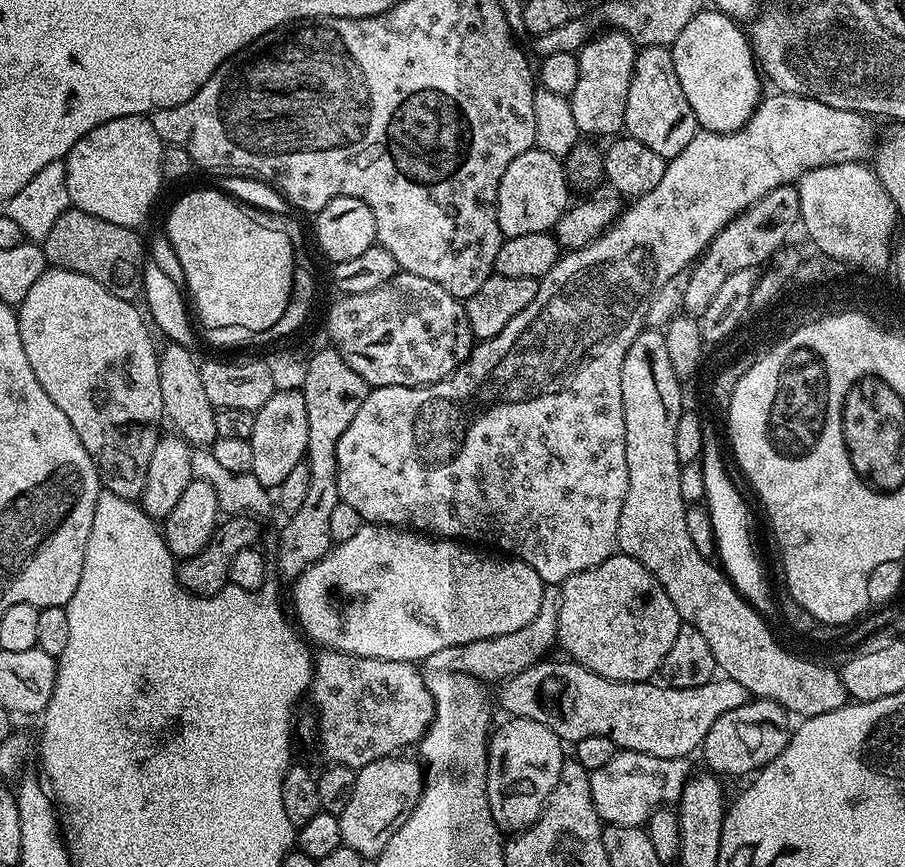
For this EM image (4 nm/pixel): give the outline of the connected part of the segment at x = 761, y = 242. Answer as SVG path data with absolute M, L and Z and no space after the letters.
M784 184L780 188L770 190L770 194L763 196L754 206L750 206L740 216L735 216L731 222L720 231L713 240L708 243L707 248L700 253L698 259L691 265L686 282L686 294L684 295L683 311L689 316L699 318L706 310L713 297L717 296L717 291L721 289L730 274L737 273L738 270L747 268L759 269L767 265L777 252L785 247L788 235L792 232L792 227L800 224L800 190L799 187L791 184Z

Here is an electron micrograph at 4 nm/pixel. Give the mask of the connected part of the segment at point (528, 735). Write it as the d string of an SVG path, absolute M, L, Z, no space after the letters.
M508 718L505 721L497 732L495 729L491 733L488 741L488 805L490 814L496 825L500 827L501 833L515 834L524 828L529 828L540 817L544 803L548 801L548 796L558 782L558 774L564 765L566 753L560 737L554 730L542 726L542 722L515 718Z

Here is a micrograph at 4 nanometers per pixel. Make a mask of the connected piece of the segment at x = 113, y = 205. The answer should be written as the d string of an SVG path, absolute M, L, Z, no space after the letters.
M147 115L123 116L94 126L90 134L74 142L63 159L71 207L114 222L114 226L139 229L140 223L152 212L160 184L165 183L162 174L165 147Z

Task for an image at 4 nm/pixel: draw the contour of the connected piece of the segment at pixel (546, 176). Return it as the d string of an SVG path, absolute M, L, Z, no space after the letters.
M537 147L526 150L526 154L518 154L518 158L514 158L514 162L510 162L510 166L506 166L506 174L502 174L500 185L498 186L496 213L498 214L498 226L501 234L507 238L518 234L552 232L555 229L558 218L562 218L562 214L567 212L570 207L568 184L570 185L570 177L561 157L546 154Z

